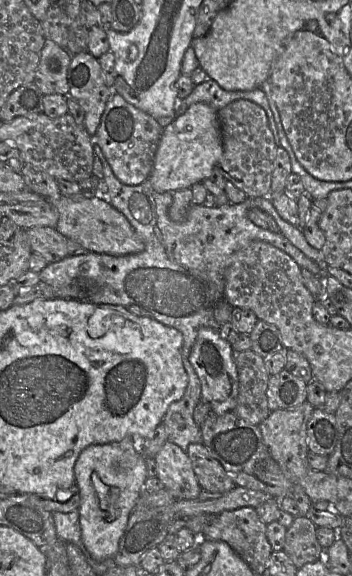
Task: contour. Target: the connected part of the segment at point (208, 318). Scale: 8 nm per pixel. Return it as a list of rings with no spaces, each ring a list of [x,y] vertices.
[[[94,134],[91,137],[91,144],[93,146],[93,150],[95,150],[96,157],[101,161],[102,166],[103,166],[103,174],[102,174],[102,181],[105,183],[107,186],[107,192],[106,192],[106,199],[116,210],[118,210],[120,213],[122,213],[126,219],[129,221],[131,226],[133,227],[134,231],[136,232],[137,236],[143,241],[145,247],[144,250],[136,253],[136,254],[130,254],[130,255],[123,255],[123,256],[113,256],[113,255],[108,255],[108,254],[98,254],[94,252],[86,252],[85,254],[78,255],[78,256],[67,256],[64,259],[54,262],[54,263],[49,263],[40,273],[40,281],[39,282],[44,282],[48,285],[50,285],[52,288],[62,288],[63,286],[71,284],[75,279],[77,278],[86,278],[89,279],[89,281],[93,281],[93,291],[92,291],[92,297],[90,298],[89,301],[78,301],[78,302],[88,302],[88,303],[93,303],[93,304],[99,304],[99,305],[118,305],[118,306],[123,306],[123,307],[128,307],[131,305],[136,305],[142,308],[144,311],[146,311],[148,314],[147,316],[155,319],[156,321],[177,329],[181,334],[183,335],[183,346],[182,346],[182,364],[183,367],[187,373],[188,376],[188,384],[186,387],[186,390],[182,396],[182,398],[178,401],[175,401],[171,403],[168,407],[168,410],[164,416],[164,419],[162,421],[163,425],[165,426],[166,432],[167,432],[167,438],[170,442],[178,445],[182,450],[185,452],[187,451],[187,448],[190,444],[193,443],[202,443],[202,435],[200,431],[200,427],[195,423],[193,419],[193,411],[195,406],[199,403],[201,400],[201,383],[198,378],[198,376],[195,373],[194,368],[189,362],[189,354],[191,352],[191,349],[195,343],[196,337],[198,330],[201,327],[209,327],[212,329],[215,329],[217,331],[220,330],[221,325],[214,319],[214,309],[218,302],[224,299],[224,290],[225,290],[225,273],[229,265],[234,261],[236,254],[247,247],[251,242],[253,241],[263,241],[266,243],[269,243],[273,245],[274,247],[282,250],[286,254],[288,254],[302,269],[307,269],[314,275],[321,276],[326,275],[327,273],[325,272],[325,267],[321,268],[318,263],[315,261],[311,260],[308,258],[304,253],[302,253],[298,248],[296,248],[281,232],[275,233],[272,232],[268,229],[260,228],[257,225],[253,224],[247,217],[247,213],[250,209],[253,208],[258,208],[262,211],[267,212],[271,216],[280,216],[275,209],[275,207],[272,205],[270,201],[270,196],[268,197],[257,197],[257,198],[249,198],[247,197],[244,202],[240,204],[233,204],[233,203],[227,203],[223,204],[220,206],[215,206],[210,204],[209,200],[204,204],[204,205],[192,205],[191,208],[189,209],[187,218],[183,222],[174,222],[172,221],[169,216],[168,216],[168,209],[172,203],[173,199],[173,192],[157,192],[153,189],[149,179],[142,182],[139,185],[135,186],[130,186],[130,185],[125,185],[121,183],[113,174],[113,171],[108,164],[106,158],[103,155],[102,149],[98,143],[98,139],[96,134]]]

